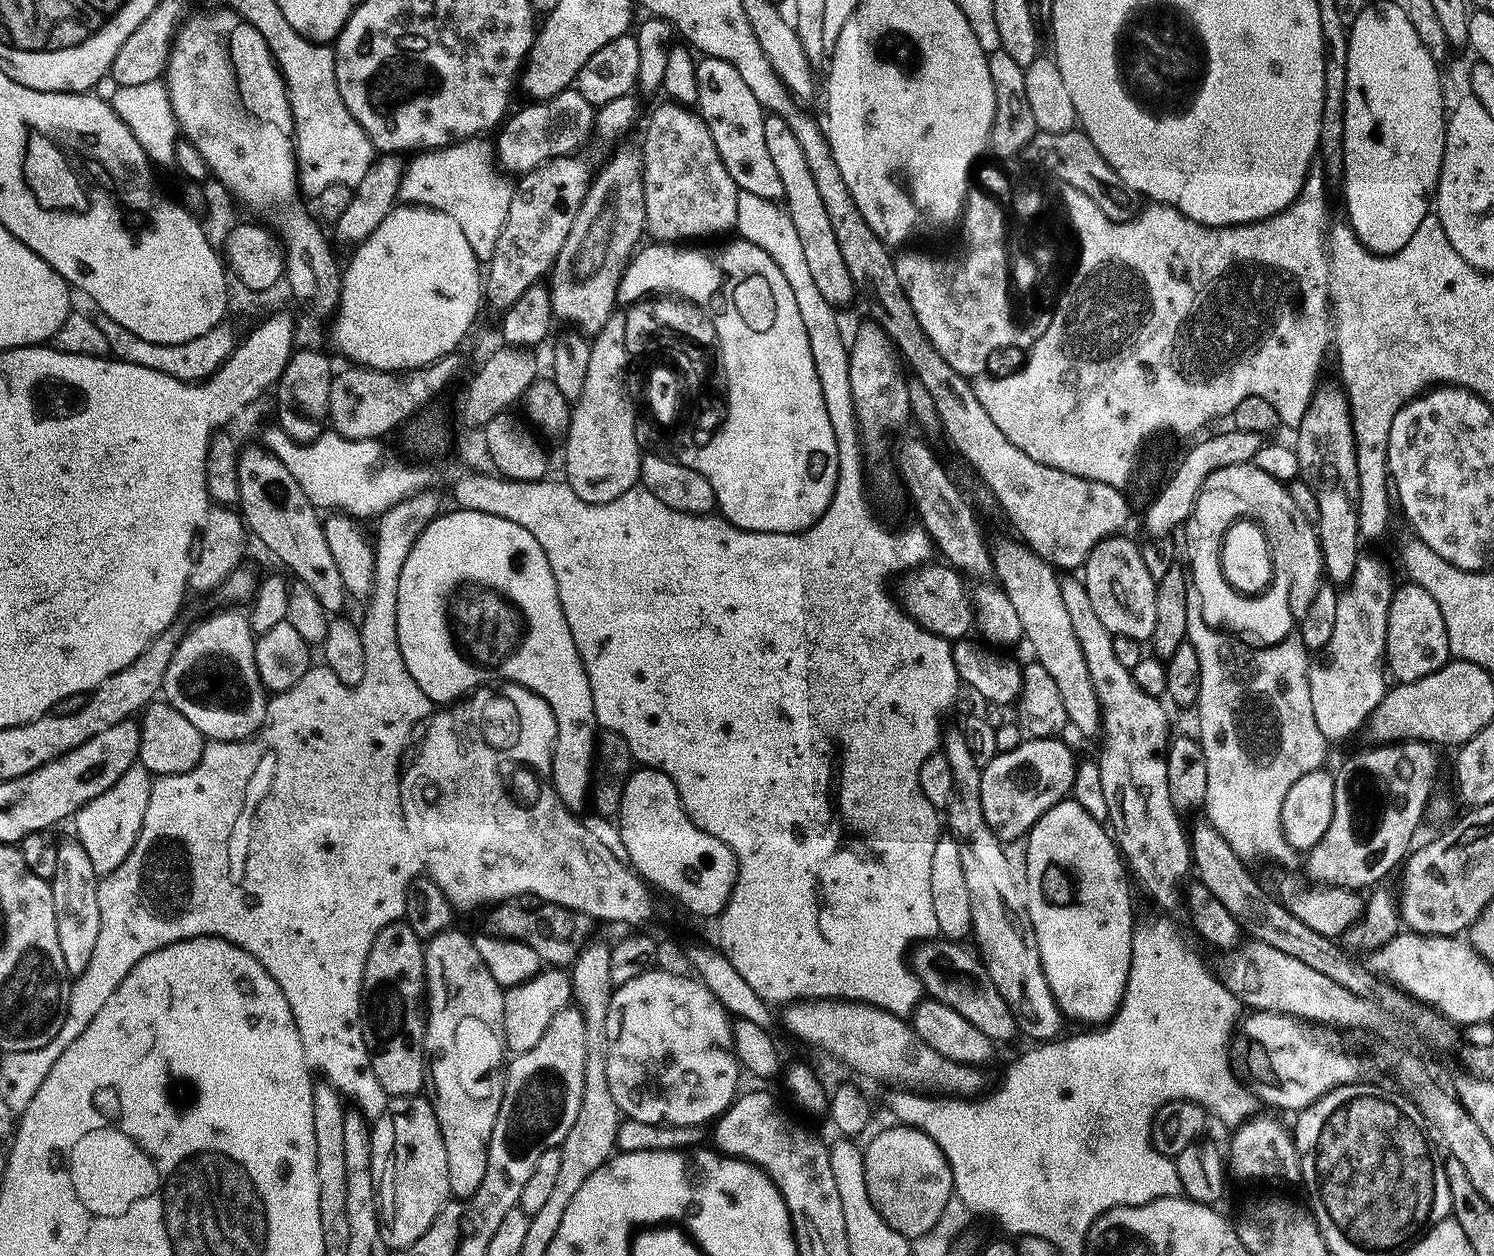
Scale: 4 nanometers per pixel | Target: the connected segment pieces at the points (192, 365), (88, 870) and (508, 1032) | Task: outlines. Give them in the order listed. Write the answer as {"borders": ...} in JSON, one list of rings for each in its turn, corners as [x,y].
{"borders":[[[[222,323],[214,330],[210,330],[210,334],[202,334],[202,338],[194,338],[194,342],[178,346],[158,346],[154,342],[145,342],[138,338],[138,334],[130,334],[130,330],[115,326],[102,327],[102,333],[109,342],[109,353],[115,359],[134,366],[146,366],[146,370],[158,370],[158,374],[178,378],[187,384],[202,384],[215,372],[219,372],[221,366],[232,357],[238,347],[238,335],[236,336],[230,324]]],[[[79,842],[60,844],[58,874],[50,881],[54,890],[54,902],[58,918],[58,938],[62,941],[62,955],[66,958],[69,977],[78,978],[86,974],[90,958],[98,946],[98,934],[102,934],[102,910],[98,906],[101,877],[97,876],[90,856]]],[[[553,966],[541,970],[530,982],[507,989],[504,993],[504,1043],[507,1051],[521,1056],[534,1050],[534,1046],[546,1038],[554,1018],[558,1018],[558,1014],[562,1014],[562,1010],[566,1010],[573,1000],[571,975]]]]}

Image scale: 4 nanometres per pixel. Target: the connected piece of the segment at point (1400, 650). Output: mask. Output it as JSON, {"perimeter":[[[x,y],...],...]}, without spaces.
{"perimeter":[[[1408,582],[1405,585],[1405,588],[1395,589],[1390,606],[1386,668],[1393,677],[1397,676],[1395,679],[1399,683],[1413,684],[1446,667],[1452,651],[1446,618],[1442,618],[1438,602],[1434,602],[1434,598],[1419,584]]]}

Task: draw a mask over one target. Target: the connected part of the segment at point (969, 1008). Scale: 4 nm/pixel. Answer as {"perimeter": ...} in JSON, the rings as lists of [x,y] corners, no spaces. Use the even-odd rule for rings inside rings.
{"perimeter":[[[933,941],[923,943],[912,956],[913,972],[924,983],[925,993],[933,1000],[950,1006],[962,1018],[974,1024],[993,1043],[1012,1042],[1019,1037],[1019,1024],[998,988],[988,974],[987,967],[956,942]]]}

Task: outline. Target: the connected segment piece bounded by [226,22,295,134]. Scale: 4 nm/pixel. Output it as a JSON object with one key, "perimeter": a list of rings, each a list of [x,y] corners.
{"perimeter":[[[239,23],[229,33],[226,47],[229,52],[229,63],[233,68],[234,83],[244,110],[263,125],[273,125],[286,134],[293,133],[295,124],[289,104],[288,86],[262,34],[259,34],[252,24]]]}

